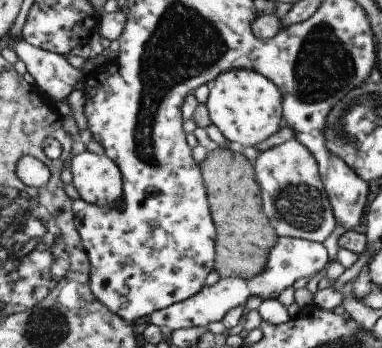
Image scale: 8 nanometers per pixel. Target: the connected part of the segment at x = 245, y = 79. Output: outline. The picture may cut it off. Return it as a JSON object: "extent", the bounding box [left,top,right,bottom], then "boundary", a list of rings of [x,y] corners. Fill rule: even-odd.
{"extent":[207,69,284,148],"boundary":[[[233,69],[223,73],[213,83],[210,101],[207,103],[211,121],[232,142],[240,148],[262,145],[280,133],[284,121],[283,90],[275,81],[259,70]]]}

